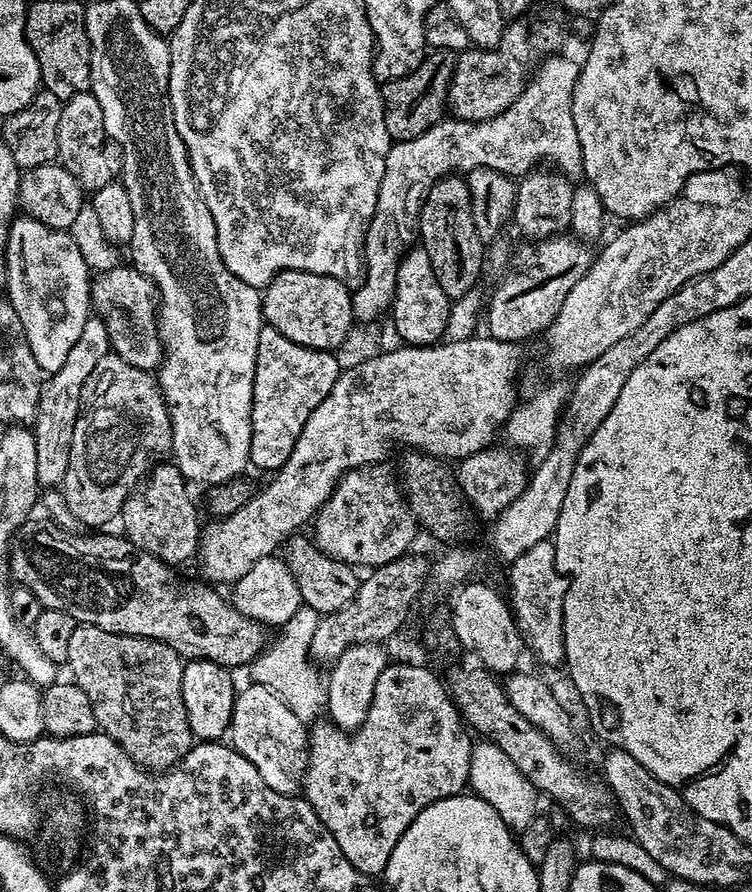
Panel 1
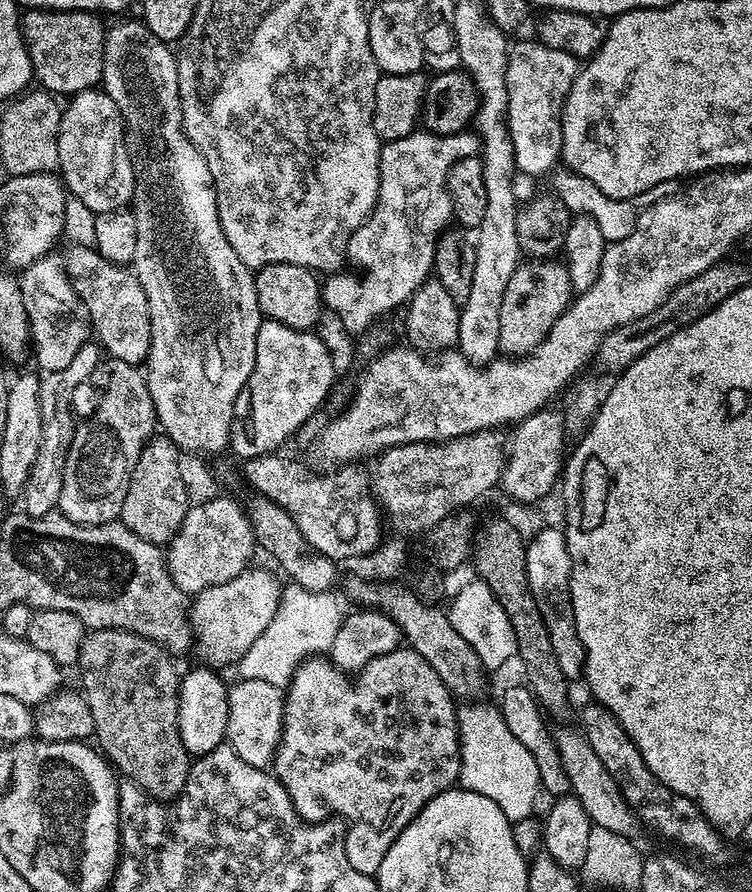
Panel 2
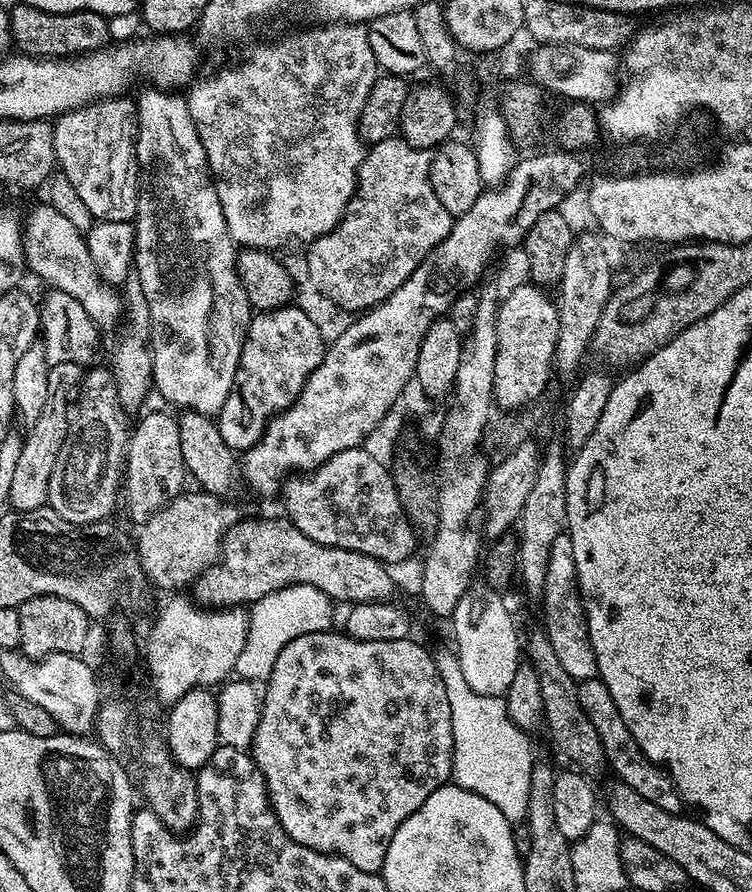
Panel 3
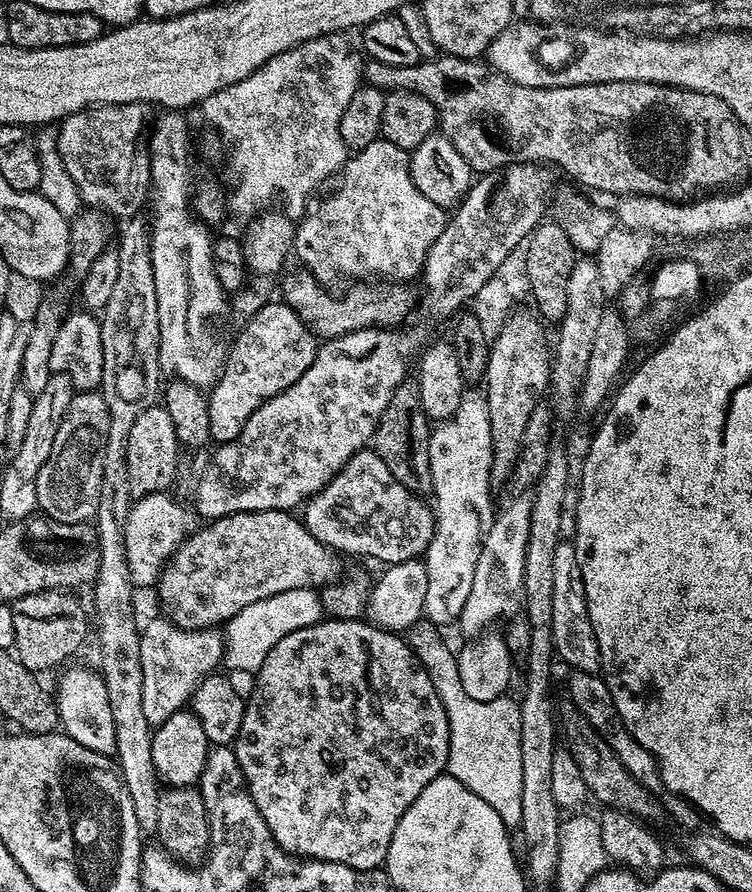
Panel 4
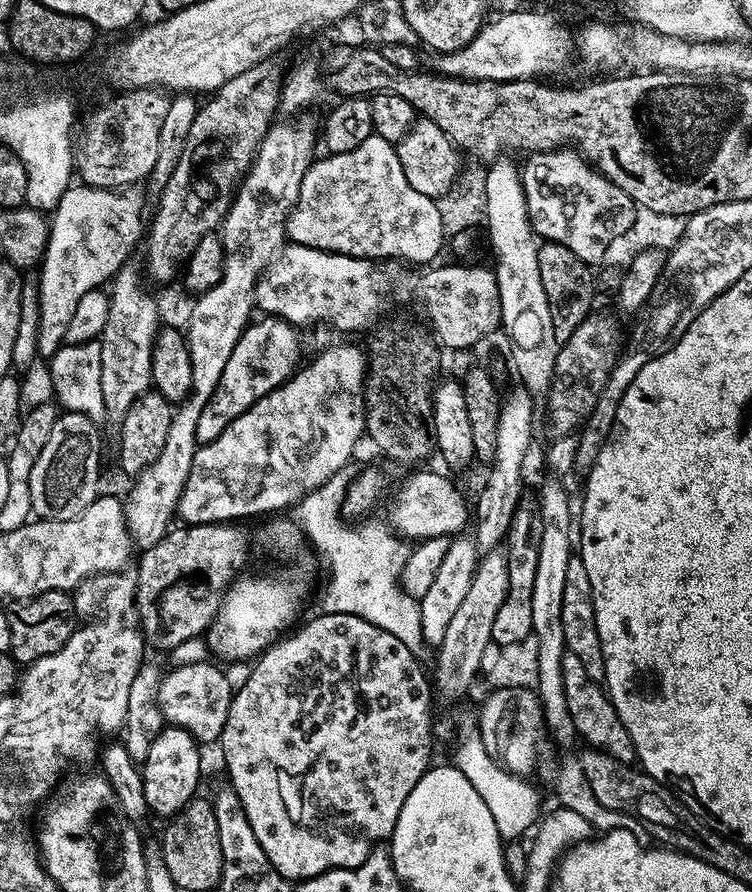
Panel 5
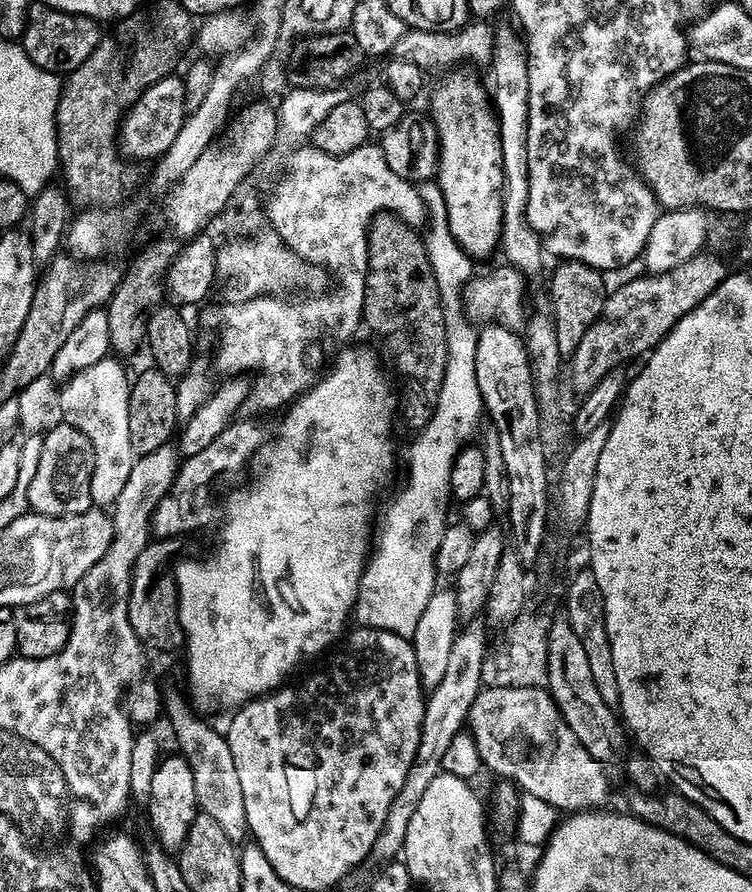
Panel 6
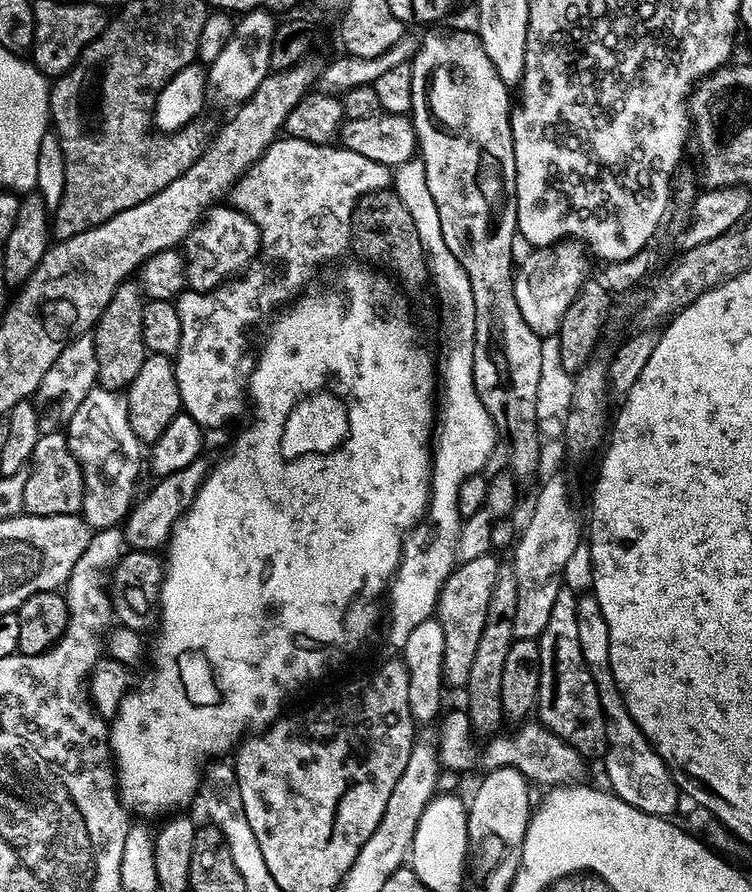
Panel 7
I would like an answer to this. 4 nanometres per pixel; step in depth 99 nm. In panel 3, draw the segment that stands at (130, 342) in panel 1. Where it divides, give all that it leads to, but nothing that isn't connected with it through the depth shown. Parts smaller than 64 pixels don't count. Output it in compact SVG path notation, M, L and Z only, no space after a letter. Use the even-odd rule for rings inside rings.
M41 202L29 216L23 217L22 231L27 271L30 270L38 279L45 280L49 289L70 294L70 298L78 301L82 310L90 314L101 333L108 334L122 324L125 313L121 293L113 285L105 284L98 270L94 270L87 239L63 214L58 214L58 210L51 204Z

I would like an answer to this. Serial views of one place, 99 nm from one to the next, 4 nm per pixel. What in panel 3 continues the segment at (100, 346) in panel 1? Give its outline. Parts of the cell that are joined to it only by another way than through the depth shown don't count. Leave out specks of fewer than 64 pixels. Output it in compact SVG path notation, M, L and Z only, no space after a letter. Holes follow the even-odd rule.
M74 362L51 365L49 398L46 400L45 409L42 410L41 416L30 424L29 432L26 432L24 436L22 454L18 454L18 463L10 485L8 503L15 511L36 514L47 505L50 478L54 472L59 451L62 450L62 444L67 436L67 410L70 397L73 395L72 388L79 389L85 376L85 369Z

